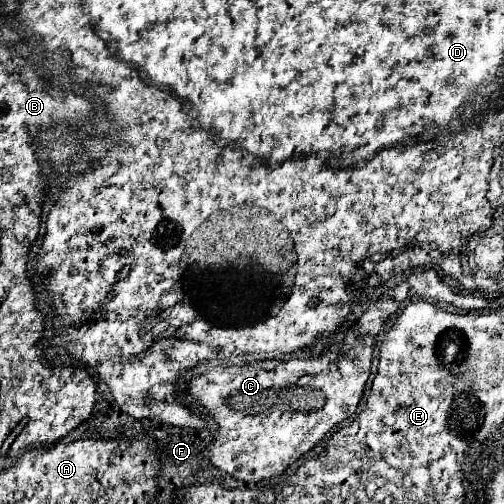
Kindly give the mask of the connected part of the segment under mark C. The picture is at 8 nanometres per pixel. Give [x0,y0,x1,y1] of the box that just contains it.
[189,269,489,482]

